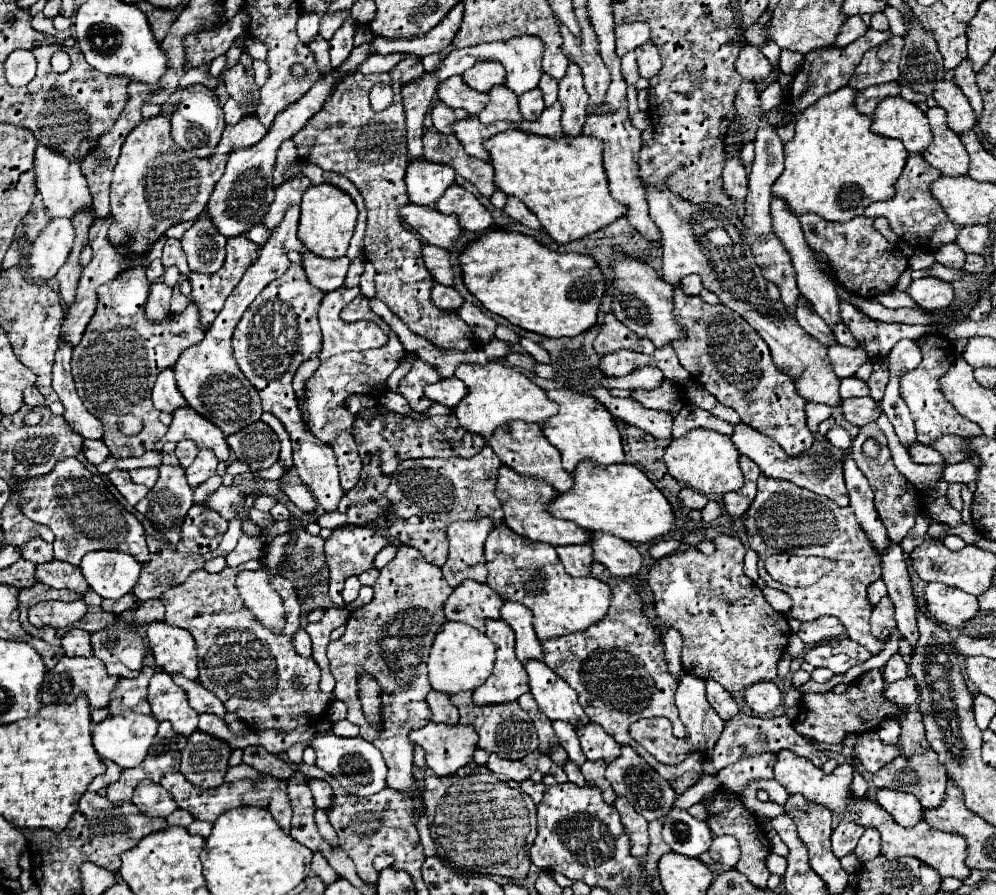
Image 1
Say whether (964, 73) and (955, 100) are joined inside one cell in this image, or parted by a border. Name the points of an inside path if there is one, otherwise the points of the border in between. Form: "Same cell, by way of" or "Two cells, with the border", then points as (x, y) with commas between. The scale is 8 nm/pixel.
Two cells, with the border (954, 82), (967, 96), (978, 118)

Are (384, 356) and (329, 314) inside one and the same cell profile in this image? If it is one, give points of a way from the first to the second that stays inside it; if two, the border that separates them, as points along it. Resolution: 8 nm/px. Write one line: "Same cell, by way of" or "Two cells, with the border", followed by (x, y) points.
Two cells, with the border (336, 354), (379, 349), (379, 347), (386, 345), (388, 341), (384, 331), (375, 322), (360, 320), (349, 323), (341, 319), (342, 310), (355, 299)

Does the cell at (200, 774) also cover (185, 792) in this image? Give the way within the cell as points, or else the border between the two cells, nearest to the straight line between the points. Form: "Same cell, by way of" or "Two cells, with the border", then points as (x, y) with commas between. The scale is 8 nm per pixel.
Two cells, with the border (180, 771), (187, 778), (187, 781), (205, 789), (218, 787), (225, 782)

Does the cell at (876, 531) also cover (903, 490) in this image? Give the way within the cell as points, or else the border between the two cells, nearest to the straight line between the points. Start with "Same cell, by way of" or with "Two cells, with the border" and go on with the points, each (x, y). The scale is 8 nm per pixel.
Two cells, with the border (849, 451), (857, 467), (868, 479), (874, 493), (875, 509), (881, 518), (882, 524), (886, 527), (889, 539)

